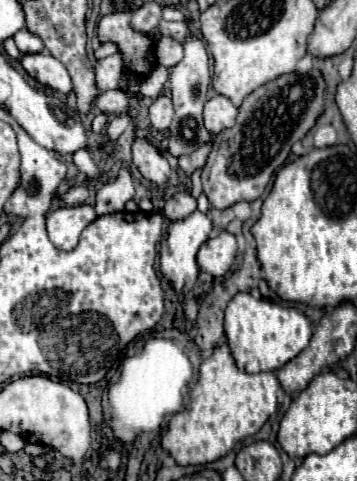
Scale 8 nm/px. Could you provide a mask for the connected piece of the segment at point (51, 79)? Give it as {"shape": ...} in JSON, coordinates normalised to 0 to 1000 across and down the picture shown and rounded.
{"shape":[[[118,102],[106,110],[62,110],[56,131],[78,148],[78,156],[95,160],[101,168],[112,168],[179,198],[190,198],[202,189],[202,164],[190,156],[185,139],[157,119],[146,119],[134,102]]]}

